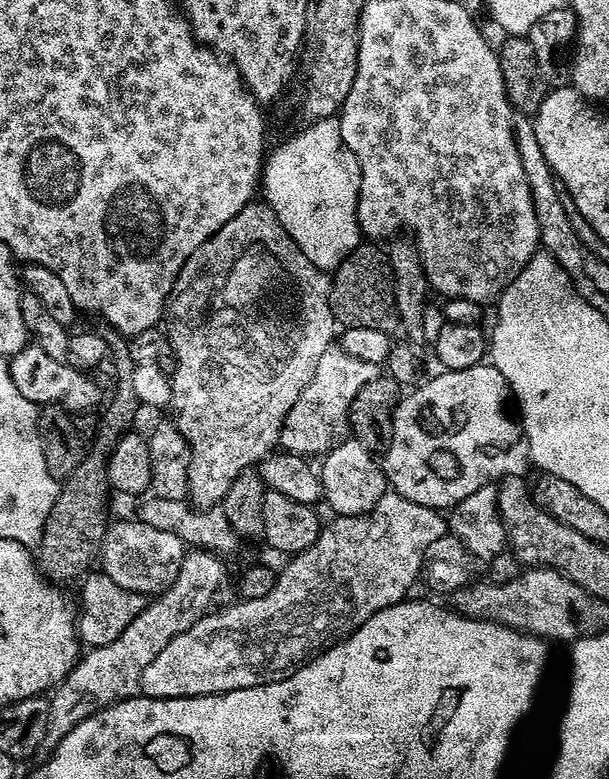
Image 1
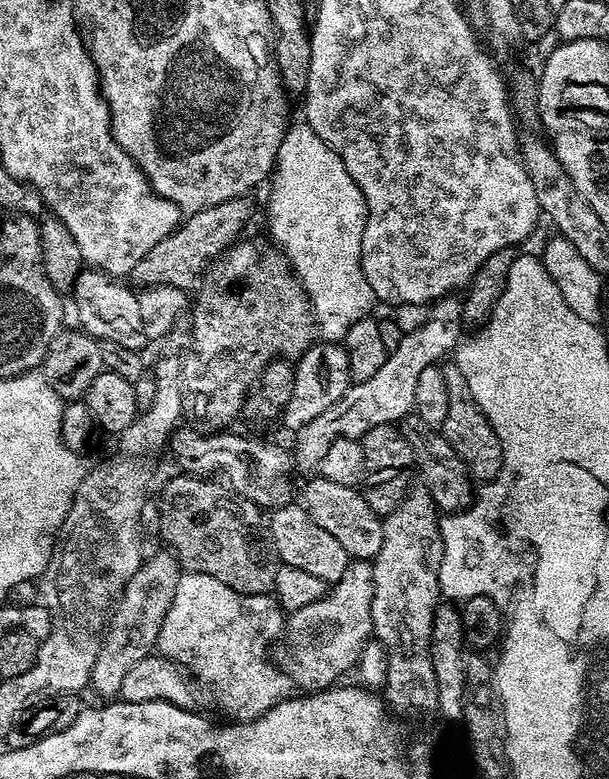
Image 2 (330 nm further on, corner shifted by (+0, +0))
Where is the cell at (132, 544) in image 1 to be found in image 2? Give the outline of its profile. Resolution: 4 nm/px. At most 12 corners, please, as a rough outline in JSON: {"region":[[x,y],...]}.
{"region":[[184,572],[159,655],[229,721],[289,699],[259,648],[286,620],[271,595]]}

